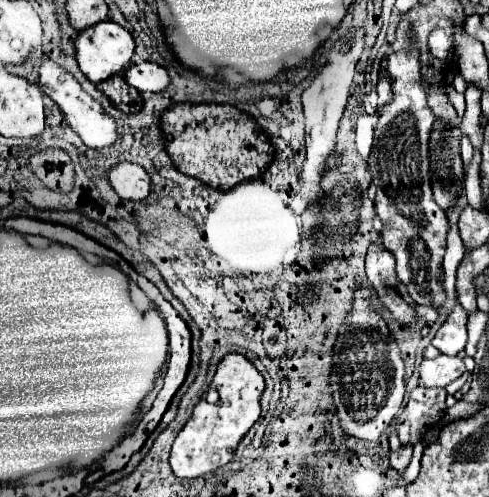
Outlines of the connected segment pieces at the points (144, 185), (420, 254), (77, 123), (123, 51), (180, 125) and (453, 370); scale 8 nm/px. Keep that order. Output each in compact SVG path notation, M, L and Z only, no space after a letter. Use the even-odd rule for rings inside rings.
M115 163L107 171L107 179L111 187L117 191L119 197L129 199L129 201L141 201L147 199L151 191L151 181L147 171L143 167L133 165L133 163Z
M413 43L407 49L391 51L387 61L393 99L377 113L379 121L375 127L373 151L367 157L373 185L377 185L375 209L383 223L381 239L385 249L395 255L397 279L407 287L411 299L415 303L423 303L425 299L439 313L447 299L445 287L439 283L439 275L443 269L449 219L431 197L427 143L435 117L427 107L419 47Z
M49 59L43 61L43 63L41 63L41 69L39 69L37 85L41 87L41 91L43 91L47 97L51 97L51 99L57 103L57 107L59 107L59 111L63 113L67 125L79 135L79 139L81 139L87 147L91 147L91 149L105 149L105 147L111 147L111 145L115 143L115 139L117 139L115 119L109 117L109 115L101 109L101 105L99 105L95 99L91 99L91 97L81 89L81 85L75 81L75 77L73 77L65 67L61 67L61 65L57 65L55 61L49 61Z
M113 21L95 23L85 31L79 31L79 35L75 37L77 65L91 83L101 83L103 79L109 79L111 75L123 71L123 67L127 67L127 63L131 61L133 53L135 53L135 41L131 33Z
M177 103L161 113L165 151L173 167L183 175L195 177L213 189L227 191L241 181L259 177L273 159L273 147L257 133L253 117L231 105ZM167 137L167 141L165 141Z
M439 355L435 359L423 359L419 367L421 383L425 387L447 387L451 381L465 373L465 363L459 357Z

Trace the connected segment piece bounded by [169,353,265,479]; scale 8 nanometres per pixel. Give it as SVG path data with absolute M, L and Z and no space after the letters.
M227 353L217 365L211 387L219 391L219 401L217 403L197 403L191 419L185 423L185 427L177 433L173 441L169 463L171 463L173 473L179 479L201 477L229 463L233 459L233 453L239 441L255 425L255 421L261 415L259 399L265 389L265 383L263 383L261 373L255 369L255 365L245 355Z

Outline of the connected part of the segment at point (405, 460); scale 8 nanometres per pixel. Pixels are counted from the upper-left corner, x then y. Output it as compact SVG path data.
M401 445L397 451L389 453L389 463L393 469L403 471L411 461L411 445Z

